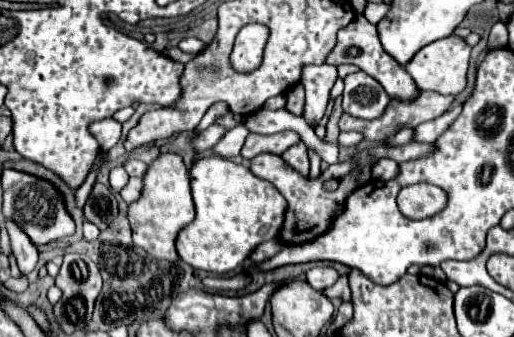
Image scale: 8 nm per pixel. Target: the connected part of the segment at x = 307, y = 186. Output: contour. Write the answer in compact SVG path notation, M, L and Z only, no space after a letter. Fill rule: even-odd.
M258 154L254 160L250 160L248 168L252 170L254 176L272 182L288 202L288 210L286 210L286 216L284 216L284 226L278 234L278 238L284 244L304 244L304 242L310 242L316 236L324 234L330 228L336 212L344 204L346 196L352 192L352 188L356 188L352 162L338 162L334 166L328 166L324 172L320 172L318 178L308 178L308 176L298 174L294 168L290 168L276 154ZM330 178L336 178L338 184L340 184L338 190L334 190L334 192L328 192L328 190L322 188L322 182L330 180Z

